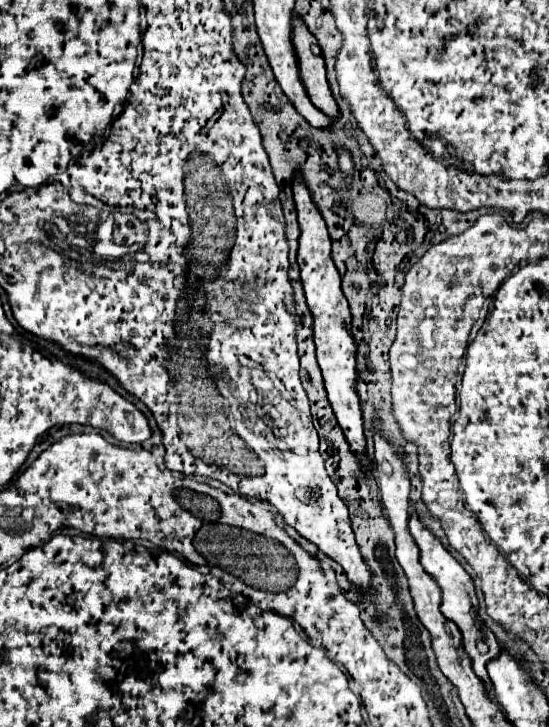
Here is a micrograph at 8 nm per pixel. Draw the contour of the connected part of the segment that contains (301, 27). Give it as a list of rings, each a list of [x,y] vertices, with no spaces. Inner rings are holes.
[[[294,16],[292,20],[292,44],[298,58],[300,78],[302,84],[316,108],[320,108],[326,116],[338,116],[338,106],[332,98],[328,80],[326,80],[326,68],[324,58],[320,54],[320,46],[316,38],[306,28],[304,20]]]

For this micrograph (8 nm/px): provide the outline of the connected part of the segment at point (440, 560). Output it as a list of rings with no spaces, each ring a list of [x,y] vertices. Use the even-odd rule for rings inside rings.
[[[416,512],[410,514],[410,520],[408,520],[408,528],[410,528],[410,534],[414,538],[414,542],[418,544],[420,548],[420,564],[424,566],[424,570],[438,582],[440,590],[442,590],[442,614],[452,620],[460,632],[462,632],[462,642],[464,642],[464,650],[468,652],[468,656],[472,658],[472,666],[474,666],[474,672],[480,680],[484,680],[486,684],[486,690],[490,690],[490,678],[488,678],[488,672],[486,672],[486,662],[492,660],[494,656],[498,656],[500,652],[500,644],[496,640],[496,636],[486,628],[486,624],[480,620],[478,616],[478,598],[476,598],[476,592],[474,592],[474,584],[470,580],[470,576],[466,574],[466,570],[448,554],[448,550],[442,546],[442,542],[422,524],[422,520],[418,518]],[[482,638],[486,644],[488,644],[488,652],[480,652],[478,646],[476,646],[476,640]]]

